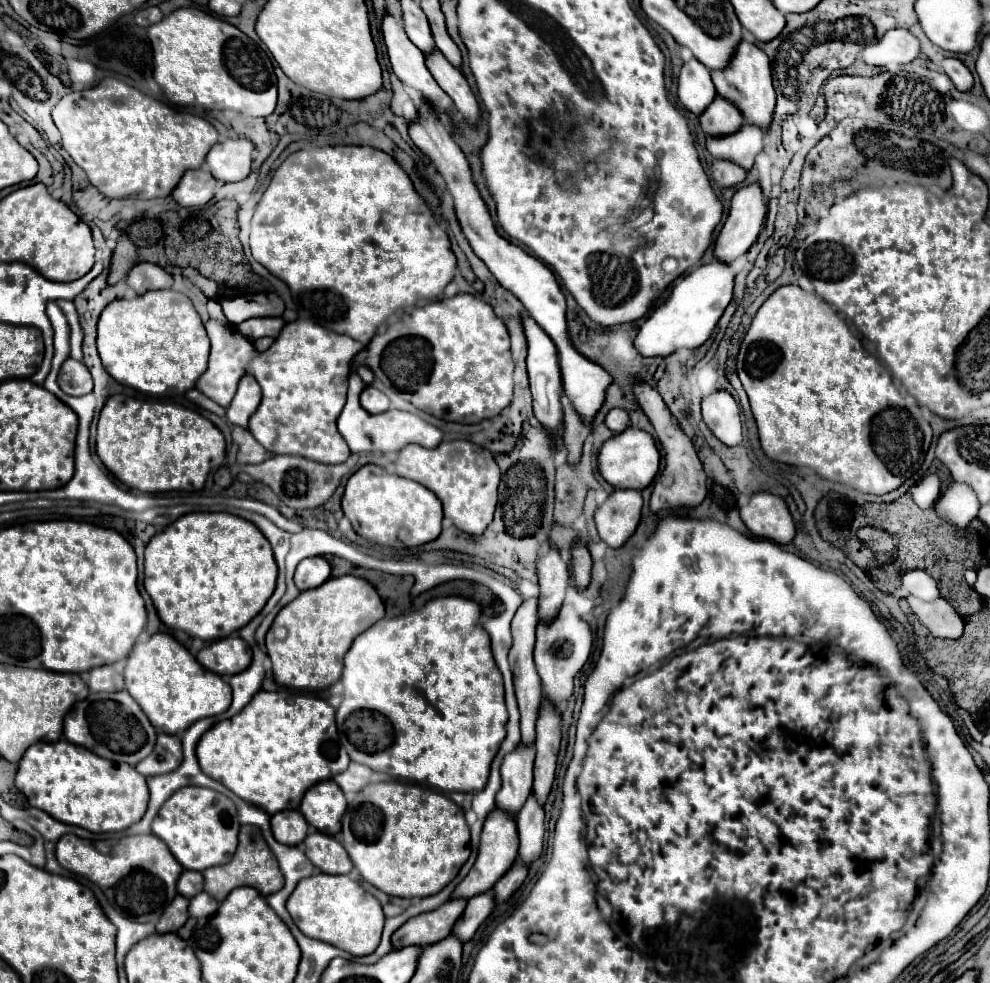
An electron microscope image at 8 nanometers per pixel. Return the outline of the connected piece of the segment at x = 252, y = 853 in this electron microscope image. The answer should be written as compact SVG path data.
M242 826L238 840L240 840L238 842L238 850L232 856L232 862L228 862L224 866L212 866L212 868L202 872L202 876L204 876L204 890L218 902L222 902L234 888L240 888L240 886L252 886L262 896L270 896L270 894L278 892L284 886L284 876L282 876L282 872L278 868L278 862L276 862L272 850L268 848L268 844L262 838L260 828L256 828L256 826Z

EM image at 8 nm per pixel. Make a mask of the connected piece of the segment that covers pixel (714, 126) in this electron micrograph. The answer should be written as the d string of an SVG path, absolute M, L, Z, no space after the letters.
M716 96L712 104L702 112L700 124L708 134L722 136L736 132L744 124L744 116L736 112L734 104L728 104L728 100L722 100L722 96Z

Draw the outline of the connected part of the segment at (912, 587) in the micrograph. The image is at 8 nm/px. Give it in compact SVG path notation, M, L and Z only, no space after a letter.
M912 570L902 576L902 586L912 596L918 596L922 600L936 600L940 598L938 582L926 572L926 570Z

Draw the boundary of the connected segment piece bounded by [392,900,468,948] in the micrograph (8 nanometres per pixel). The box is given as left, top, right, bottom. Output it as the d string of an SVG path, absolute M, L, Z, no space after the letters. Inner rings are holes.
M448 900L440 908L432 912L424 912L416 918L410 918L404 926L400 926L394 936L394 948L404 946L422 946L422 944L434 944L436 940L442 940L452 932L454 922L462 916L468 900Z

